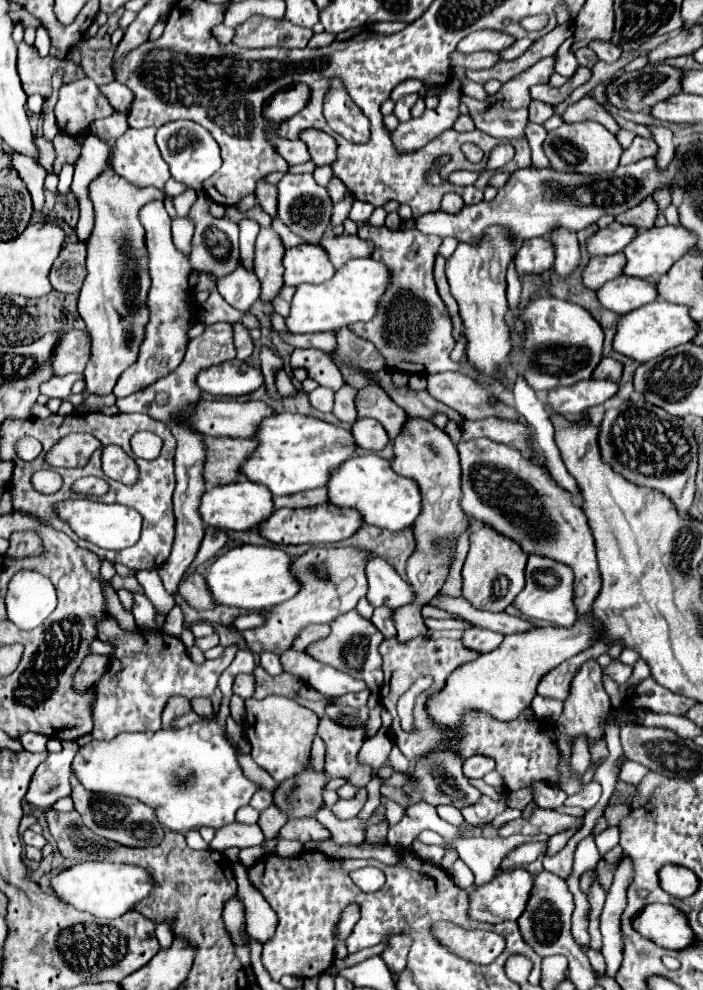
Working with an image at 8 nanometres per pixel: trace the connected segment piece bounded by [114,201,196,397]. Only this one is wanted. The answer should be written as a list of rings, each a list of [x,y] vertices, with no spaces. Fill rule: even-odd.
[[[152,201],[142,207],[140,221],[146,229],[146,243],[148,243],[148,255],[150,255],[150,279],[152,287],[148,293],[148,309],[150,309],[150,321],[148,321],[148,333],[144,339],[144,345],[140,347],[140,359],[120,375],[114,395],[116,397],[128,397],[148,385],[152,385],[156,379],[172,373],[184,359],[186,345],[188,345],[188,329],[196,323],[194,309],[188,305],[190,287],[188,287],[188,275],[192,271],[190,261],[186,255],[182,255],[174,243],[170,233],[170,217],[164,209],[162,201]]]

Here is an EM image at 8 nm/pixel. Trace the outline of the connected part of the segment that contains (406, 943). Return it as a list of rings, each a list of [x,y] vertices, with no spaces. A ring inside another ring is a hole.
[[[394,935],[390,939],[388,949],[382,955],[382,959],[386,961],[386,965],[388,965],[390,971],[396,971],[396,973],[404,971],[410,945],[412,945],[412,937],[410,935]]]

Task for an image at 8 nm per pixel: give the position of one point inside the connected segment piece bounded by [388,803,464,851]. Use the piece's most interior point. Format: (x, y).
(416, 819)

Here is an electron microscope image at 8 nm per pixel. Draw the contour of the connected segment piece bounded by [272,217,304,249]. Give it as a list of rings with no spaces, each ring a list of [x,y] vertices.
[[[272,217],[272,229],[280,235],[280,239],[282,239],[282,243],[284,243],[286,249],[288,247],[294,247],[296,243],[304,243],[298,235],[294,235],[292,231],[288,231],[288,227],[284,227],[284,223],[280,223],[278,217]]]

